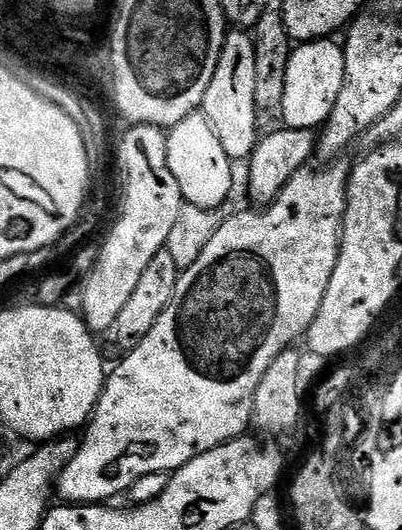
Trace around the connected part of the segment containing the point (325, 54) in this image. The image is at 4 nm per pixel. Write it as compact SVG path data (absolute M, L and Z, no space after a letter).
M330 38L295 45L290 51L288 72L284 76L284 100L281 121L292 128L317 131L326 125L328 116L344 85L344 52Z

